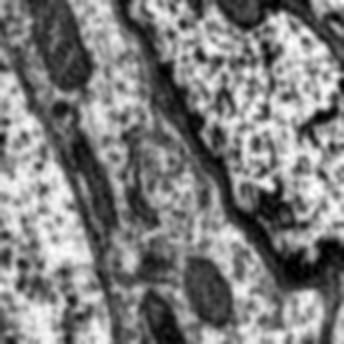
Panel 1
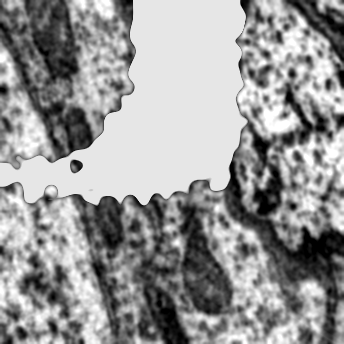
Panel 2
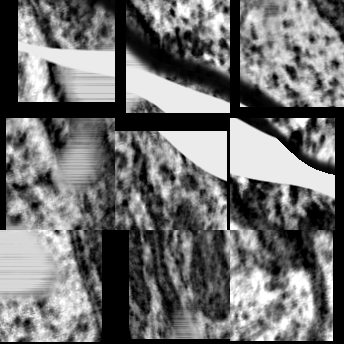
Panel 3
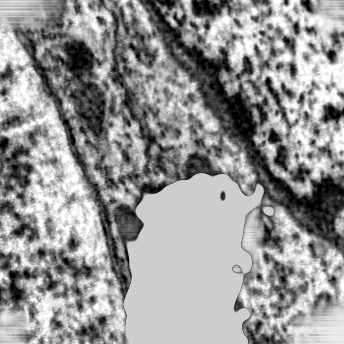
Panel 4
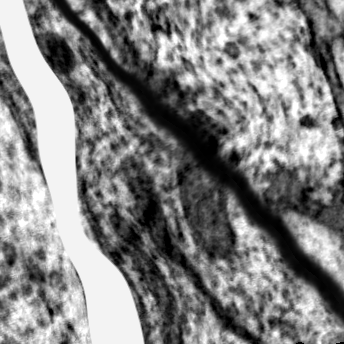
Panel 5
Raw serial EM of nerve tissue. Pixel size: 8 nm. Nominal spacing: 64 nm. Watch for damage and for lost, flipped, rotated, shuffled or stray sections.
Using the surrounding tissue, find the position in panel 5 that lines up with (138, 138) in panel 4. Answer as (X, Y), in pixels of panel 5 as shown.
(125, 129)

